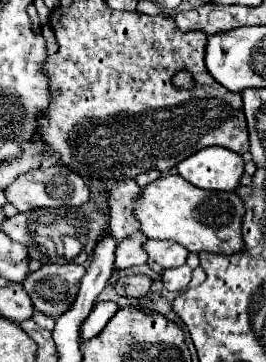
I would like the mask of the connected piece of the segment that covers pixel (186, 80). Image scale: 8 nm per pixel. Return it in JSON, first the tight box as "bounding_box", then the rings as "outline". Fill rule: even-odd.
{"bounding_box":[173,69,195,91],"outline":[[[181,69],[181,71],[177,71],[177,73],[173,75],[173,85],[179,87],[179,89],[187,89],[187,91],[191,91],[191,89],[195,87],[195,83],[193,83],[193,75],[191,75],[187,69]]]}

